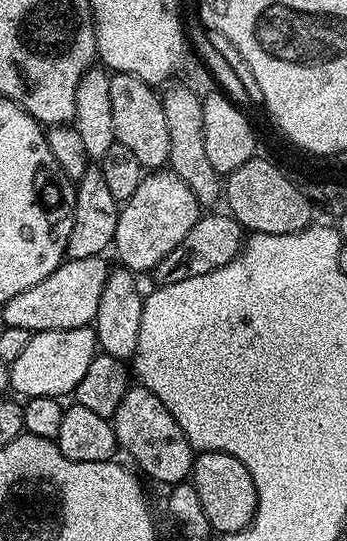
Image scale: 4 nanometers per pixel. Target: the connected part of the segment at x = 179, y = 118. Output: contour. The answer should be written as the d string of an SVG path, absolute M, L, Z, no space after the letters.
M168 85L161 94L165 108L165 124L169 124L169 168L177 176L181 176L185 184L189 184L193 196L201 204L215 202L218 198L220 201L221 175L213 168L213 164L209 164L209 155L205 153L205 116L200 95L195 95L187 86L175 85Z

